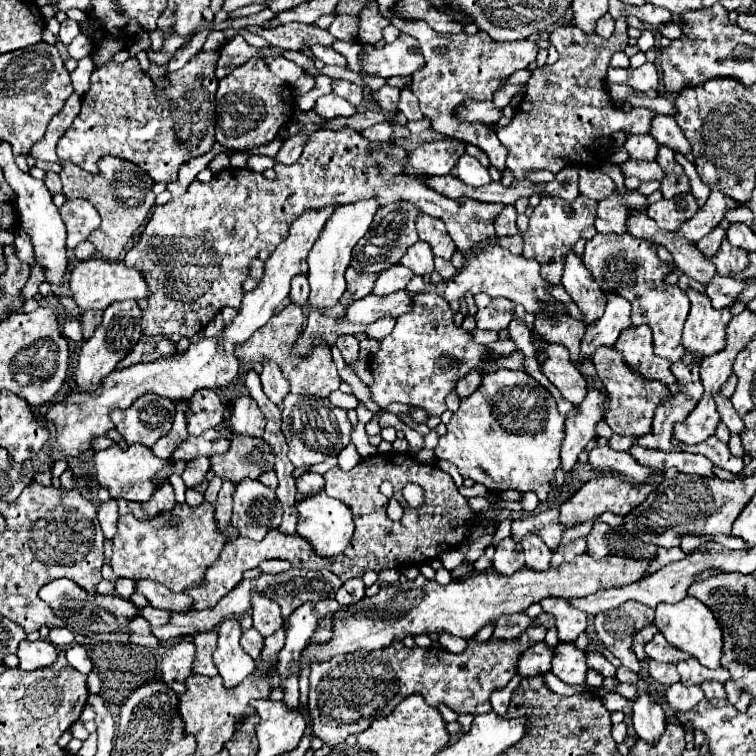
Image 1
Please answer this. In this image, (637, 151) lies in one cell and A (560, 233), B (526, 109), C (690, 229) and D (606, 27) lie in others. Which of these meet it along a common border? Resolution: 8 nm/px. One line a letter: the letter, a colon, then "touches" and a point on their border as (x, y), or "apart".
A: apart
B: touches (638, 134)
C: apart
D: apart

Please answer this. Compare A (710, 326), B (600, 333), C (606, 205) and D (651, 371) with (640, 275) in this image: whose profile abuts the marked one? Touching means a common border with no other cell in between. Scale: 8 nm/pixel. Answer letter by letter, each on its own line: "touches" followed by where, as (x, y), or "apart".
A: touches (685, 321)
B: touches (626, 301)
C: touches (612, 233)
D: touches (652, 342)

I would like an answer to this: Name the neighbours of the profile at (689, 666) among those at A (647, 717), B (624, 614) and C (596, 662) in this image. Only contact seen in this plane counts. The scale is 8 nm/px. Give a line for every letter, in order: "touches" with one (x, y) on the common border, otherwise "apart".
A: apart
B: apart
C: apart

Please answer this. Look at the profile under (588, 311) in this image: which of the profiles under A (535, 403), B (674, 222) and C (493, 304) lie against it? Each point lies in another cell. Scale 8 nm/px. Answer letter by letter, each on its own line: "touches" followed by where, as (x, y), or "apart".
A: apart
B: apart
C: apart

